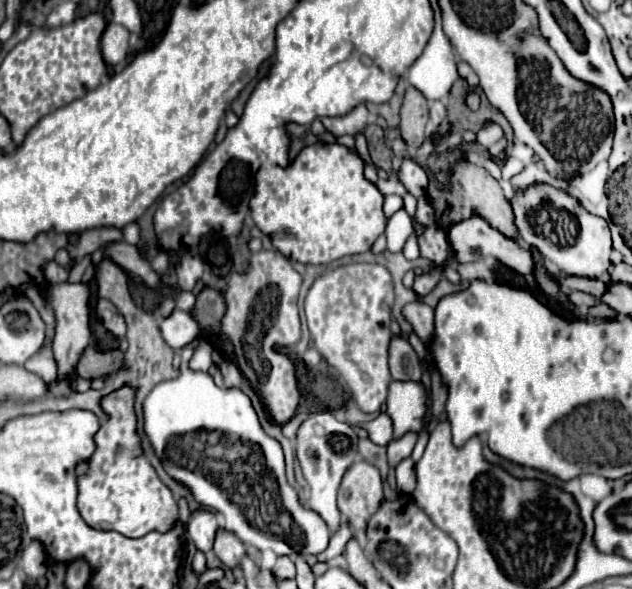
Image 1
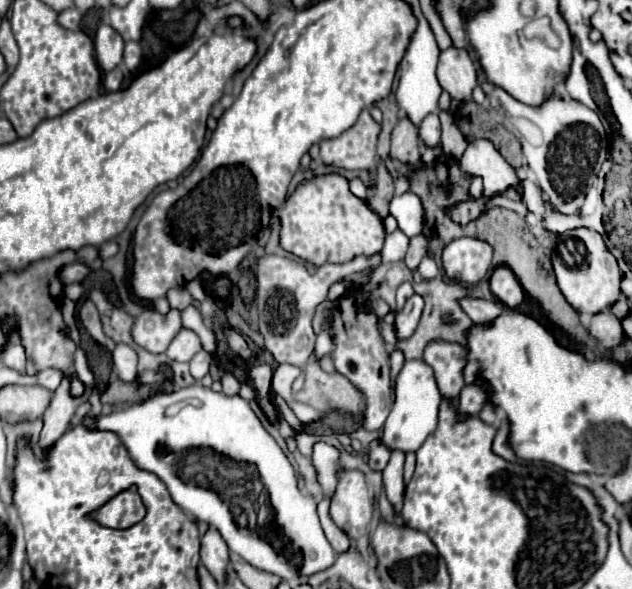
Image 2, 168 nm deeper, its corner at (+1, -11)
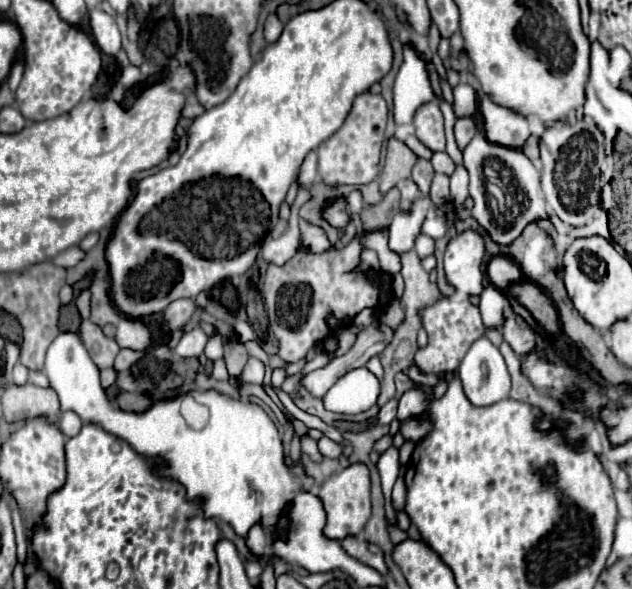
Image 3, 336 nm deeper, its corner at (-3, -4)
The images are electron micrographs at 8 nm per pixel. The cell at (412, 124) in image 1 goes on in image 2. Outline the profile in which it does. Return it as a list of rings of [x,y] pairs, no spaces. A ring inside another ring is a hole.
[[[402,116],[392,132],[390,138],[390,156],[400,160],[402,164],[416,166],[420,162],[420,142],[418,142],[418,128]]]

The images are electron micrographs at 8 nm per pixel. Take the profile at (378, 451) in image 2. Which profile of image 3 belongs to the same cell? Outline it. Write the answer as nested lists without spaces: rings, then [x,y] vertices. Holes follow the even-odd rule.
[[[390,447],[386,449],[378,463],[376,463],[378,471],[380,471],[380,477],[382,477],[382,491],[384,491],[384,497],[386,497],[386,503],[388,499],[392,499],[392,487],[400,475],[400,463],[398,463],[398,449],[396,447]]]

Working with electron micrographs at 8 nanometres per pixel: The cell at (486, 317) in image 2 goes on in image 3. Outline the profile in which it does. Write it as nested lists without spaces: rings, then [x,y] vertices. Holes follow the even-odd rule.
[[[510,305],[504,307],[504,319],[506,319],[506,325],[500,327],[502,337],[510,343],[510,347],[516,351],[516,355],[522,357],[522,353],[526,353],[526,349],[530,349],[530,345],[536,345],[536,335],[532,329],[524,329],[516,323],[514,311]]]

